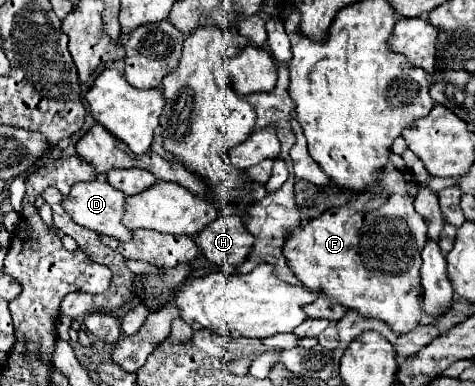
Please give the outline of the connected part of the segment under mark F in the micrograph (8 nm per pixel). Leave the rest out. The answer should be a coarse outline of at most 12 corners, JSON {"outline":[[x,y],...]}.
{"outline":[[392,162],[284,244],[312,292],[406,334],[422,318],[426,224]]}

